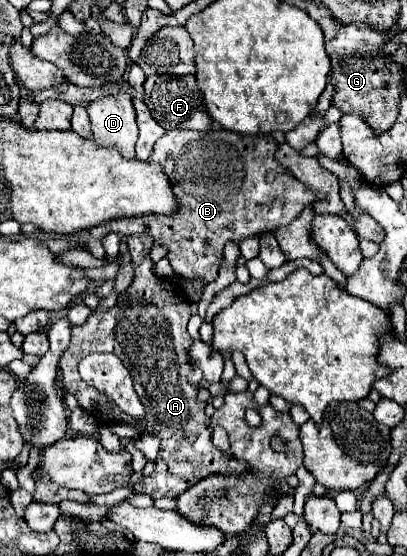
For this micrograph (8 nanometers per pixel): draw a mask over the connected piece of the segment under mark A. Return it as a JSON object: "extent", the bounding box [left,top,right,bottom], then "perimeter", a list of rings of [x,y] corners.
{"extent":[59,236,247,500],"perimeter":[[[131,236],[125,240],[129,244],[135,278],[131,286],[117,296],[117,304],[109,312],[91,312],[85,324],[71,328],[71,344],[59,360],[61,380],[65,390],[97,420],[127,424],[127,416],[113,408],[101,392],[89,388],[77,372],[79,360],[91,352],[111,352],[121,358],[135,380],[135,392],[139,398],[145,398],[147,404],[147,424],[143,424],[143,432],[161,440],[153,474],[141,478],[133,488],[135,492],[149,494],[153,500],[163,496],[177,498],[207,474],[235,474],[247,466],[233,460],[229,452],[221,452],[213,446],[209,418],[203,412],[205,404],[197,400],[197,390],[187,382],[191,372],[187,348],[193,342],[187,334],[187,322],[191,316],[189,300],[185,300],[185,294],[179,292],[175,284],[153,274],[153,262],[149,260],[153,240],[147,236]]]}

